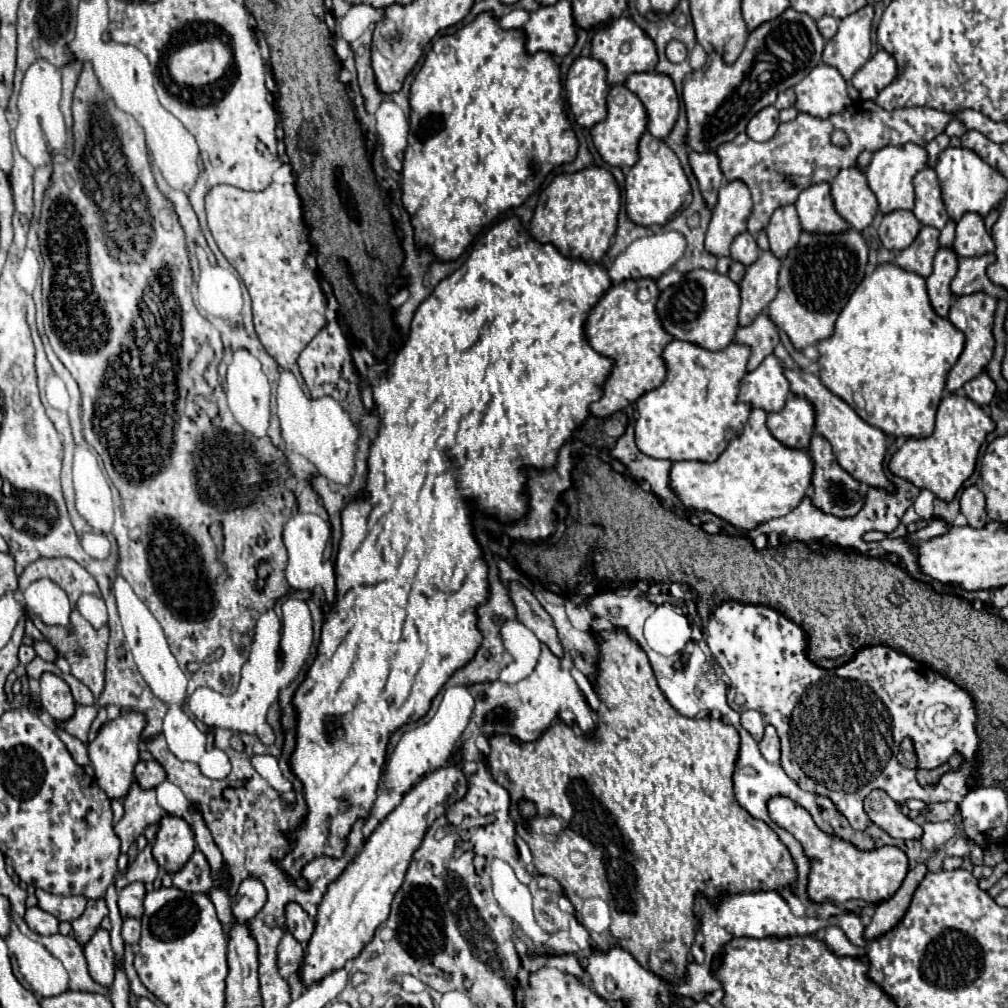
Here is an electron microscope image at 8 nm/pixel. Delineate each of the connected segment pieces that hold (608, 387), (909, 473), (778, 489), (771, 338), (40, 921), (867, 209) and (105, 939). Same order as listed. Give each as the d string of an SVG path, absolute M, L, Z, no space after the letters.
M654 279L624 281L620 285L612 285L590 309L588 319L584 323L584 335L594 351L616 361L602 387L602 399L590 405L590 413L594 417L610 417L612 413L616 413L616 409L626 409L646 391L652 391L662 385L666 369L660 355L666 343L672 341L672 337L668 337L668 333L660 329L660 321L656 321L658 293L660 291Z
M962 393L946 395L936 413L936 427L928 439L906 439L906 443L892 455L888 469L918 489L932 491L938 499L950 503L964 481L974 473L976 459L986 435L992 431L992 419Z
M752 409L742 433L728 443L724 453L714 463L696 463L696 461L674 463L670 469L670 487L686 509L712 513L740 531L752 531L762 523L768 523L772 519L790 513L802 501L804 491L810 487L810 477L812 477L812 461L806 455L806 451L786 449L782 443L778 443L766 427L766 413L762 409Z
M758 315L752 325L740 327L736 331L734 343L750 347L750 359L748 359L748 373L750 373L774 351L774 347L780 343L780 337L776 325L766 315Z
M30 907L30 909L26 909L24 921L26 921L26 925L28 925L32 931L36 931L36 933L40 933L40 935L54 935L54 933L58 933L58 923L60 923L60 921L58 921L54 915L42 911L40 907Z
M858 167L842 169L832 179L830 193L838 215L848 221L850 227L856 231L864 231L878 213L876 197Z
M98 929L88 945L84 945L84 955L88 961L90 977L102 987L110 989L114 983L114 953L110 947L108 931Z

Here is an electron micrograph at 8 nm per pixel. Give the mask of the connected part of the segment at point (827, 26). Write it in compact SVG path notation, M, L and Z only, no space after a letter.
M822 17L818 21L818 31L820 31L820 35L826 41L830 41L836 35L836 31L838 31L838 19L834 19L834 17Z

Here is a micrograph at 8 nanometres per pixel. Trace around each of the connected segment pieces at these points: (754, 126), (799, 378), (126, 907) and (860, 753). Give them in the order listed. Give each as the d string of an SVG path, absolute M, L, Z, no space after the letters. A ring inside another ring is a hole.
M770 105L756 113L756 117L752 117L752 121L746 127L746 135L754 141L768 141L776 133L778 125L780 125L778 109Z
M786 369L784 375L790 381L790 393L798 395L798 397L806 397L814 405L814 411L816 411L814 433L824 437L832 445L832 451L834 451L840 467L844 471L852 473L852 477L856 477L858 481L868 483L870 487L892 489L892 485L888 483L888 479L882 471L882 463L884 463L884 455L886 455L886 435L878 427L862 421L848 403L844 403L834 393L830 393L826 387L822 387L822 383L816 375L806 373L806 371L794 371L794 369Z
M130 883L126 885L120 893L118 893L118 907L122 913L122 919L134 917L140 919L144 909L142 909L142 901L146 897L146 889L142 883Z
M688 601L686 607L694 623L702 627L714 659L730 679L728 705L738 713L748 709L760 711L764 723L772 723L772 727L778 731L782 743L780 765L786 775L794 779L804 791L828 797L854 829L868 829L870 817L864 811L864 799L874 789L886 791L890 799L902 807L908 799L946 803L956 795L964 797L976 785L980 745L976 733L976 705L966 689L958 687L944 675L932 671L924 663L912 661L908 655L882 645L860 649L856 657L842 667L822 669L808 659L808 635L804 629L770 607L728 601L712 611L708 619L698 615L694 601ZM904 737L910 737L916 745L916 769L906 769L896 759ZM954 751L964 757L964 763L958 769L944 773L938 779L938 785L922 787L916 781L916 773L920 769L936 769Z

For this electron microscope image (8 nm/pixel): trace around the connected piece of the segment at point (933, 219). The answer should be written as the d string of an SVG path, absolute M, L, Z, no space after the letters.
M932 167L922 169L914 177L914 189L916 189L916 207L914 207L916 219L922 225L942 229L948 223L948 213L942 203L936 171Z

